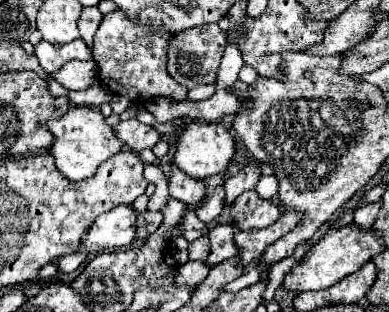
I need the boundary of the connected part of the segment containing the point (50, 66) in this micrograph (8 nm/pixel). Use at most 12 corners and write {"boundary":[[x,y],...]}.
{"boundary":[[80,38],[70,44],[42,40],[36,58],[48,74],[70,60],[90,60],[90,48]]}

